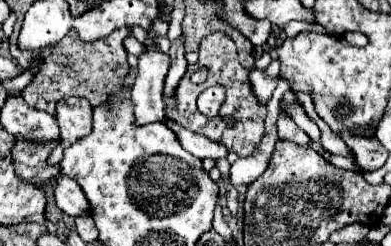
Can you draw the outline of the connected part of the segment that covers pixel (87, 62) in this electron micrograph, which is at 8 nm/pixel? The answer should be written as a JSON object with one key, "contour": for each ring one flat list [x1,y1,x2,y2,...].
{"contour":[[72,29,62,41,56,43,56,49,60,55,42,55,42,65,38,75,32,79,28,87,24,87,22,97,30,107,42,109,46,113,54,115,54,107,64,97,84,97,94,107,104,105,108,97,122,89,122,81,130,69,126,61,126,49,122,47,122,39,112,41,92,41,92,43,80,43,76,31]]}

